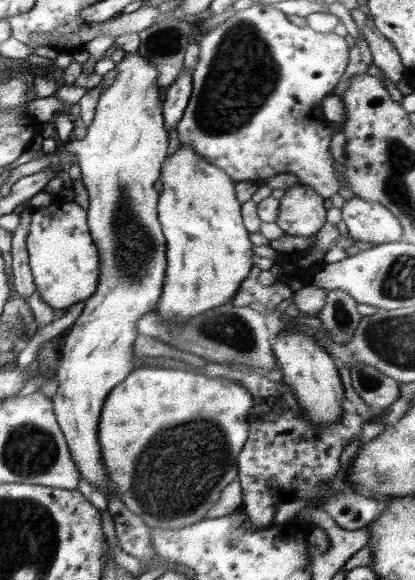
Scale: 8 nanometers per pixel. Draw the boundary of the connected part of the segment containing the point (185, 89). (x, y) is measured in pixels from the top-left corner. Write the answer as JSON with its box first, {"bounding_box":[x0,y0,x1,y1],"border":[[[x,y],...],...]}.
{"bounding_box":[162,69,192,129],"border":[[[183,69],[182,74],[169,86],[167,94],[163,96],[162,116],[166,129],[176,127],[189,106],[192,73],[190,69]]]}

